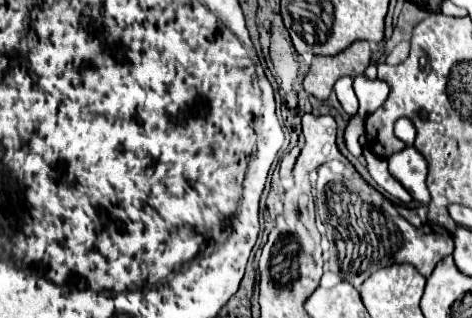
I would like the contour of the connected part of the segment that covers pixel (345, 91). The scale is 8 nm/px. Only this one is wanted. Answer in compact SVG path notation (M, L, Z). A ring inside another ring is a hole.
M343 77L335 83L335 93L337 99L341 103L341 107L345 109L345 113L355 115L357 113L357 95L353 91L353 79L351 77Z

